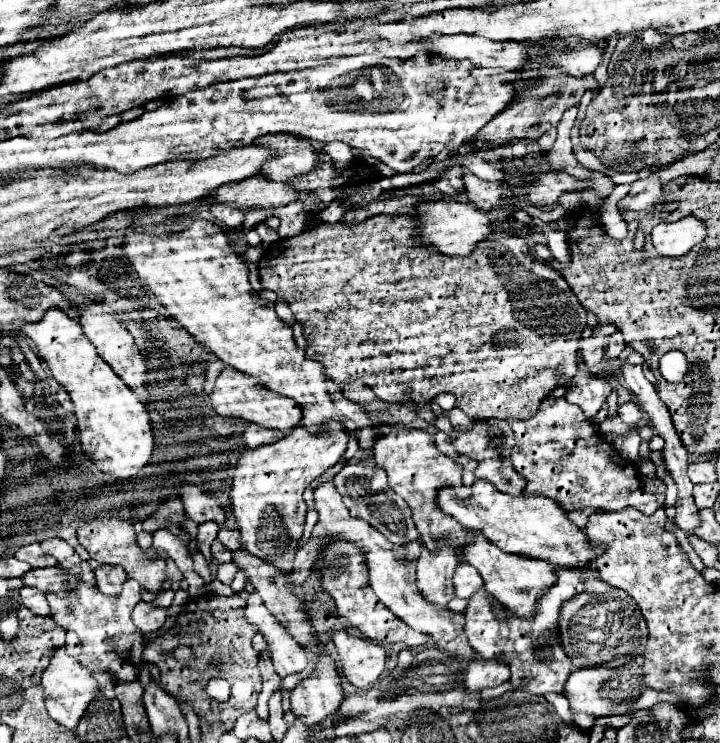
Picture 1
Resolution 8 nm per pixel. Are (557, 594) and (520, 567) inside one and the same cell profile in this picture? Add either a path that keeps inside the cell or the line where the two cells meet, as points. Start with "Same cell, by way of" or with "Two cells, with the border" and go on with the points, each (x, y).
Two cells, with the border (506, 609), (518, 614), (518, 617), (530, 618), (534, 611), (536, 611), (537, 598), (540, 598), (544, 591), (556, 582), (557, 568)

